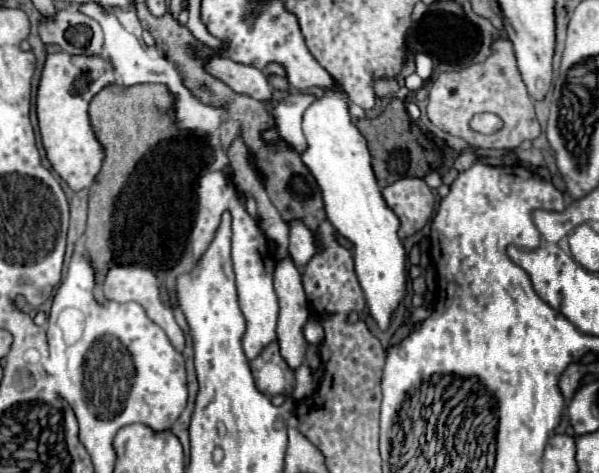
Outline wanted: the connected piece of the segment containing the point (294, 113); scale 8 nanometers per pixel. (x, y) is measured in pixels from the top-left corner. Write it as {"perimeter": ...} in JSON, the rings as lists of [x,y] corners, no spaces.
{"perimeter":[[[292,94],[280,100],[272,110],[276,128],[264,132],[264,140],[274,142],[280,138],[288,142],[294,150],[302,152],[302,148],[306,148],[306,140],[302,134],[302,114],[312,102],[314,102],[314,96],[308,96],[308,94]]]}

